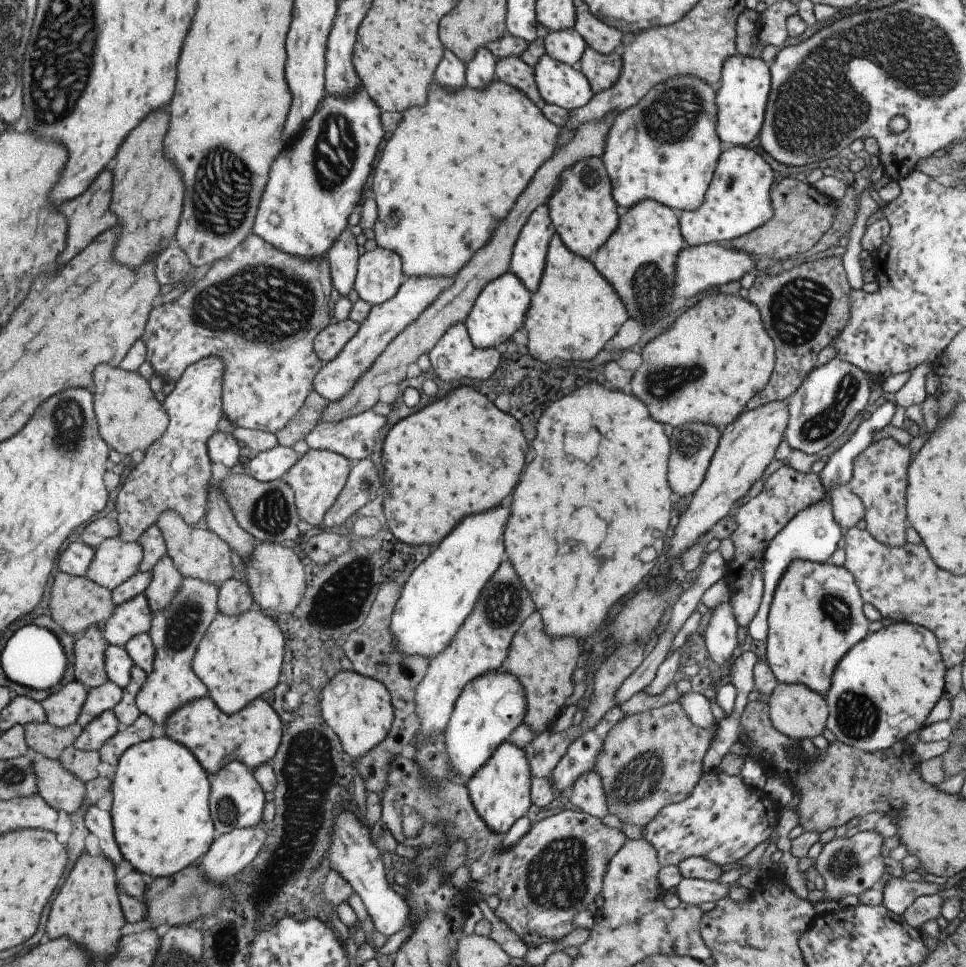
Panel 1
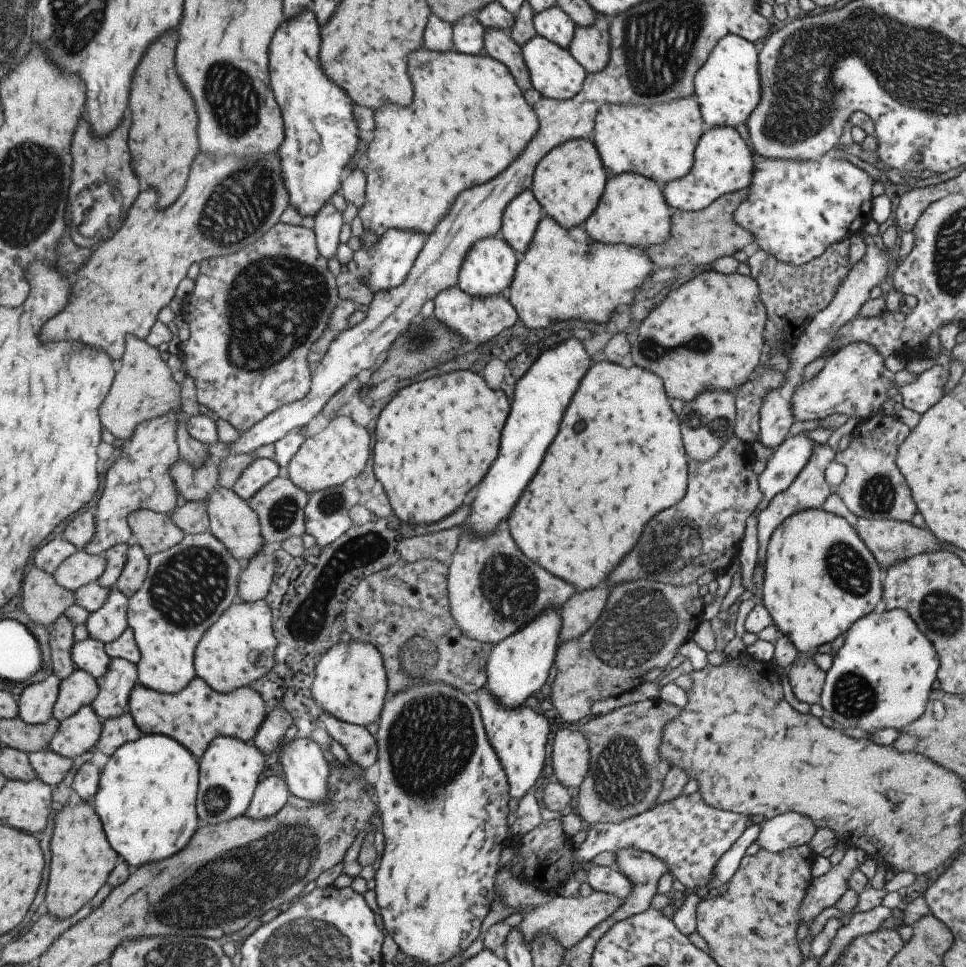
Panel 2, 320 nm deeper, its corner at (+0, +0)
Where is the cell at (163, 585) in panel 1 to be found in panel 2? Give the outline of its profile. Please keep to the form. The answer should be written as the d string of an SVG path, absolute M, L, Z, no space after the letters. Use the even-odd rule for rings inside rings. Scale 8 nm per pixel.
M133 540L128 543L123 568L114 584L127 598L141 586L143 579L147 576L148 567L148 557L143 554L139 545Z

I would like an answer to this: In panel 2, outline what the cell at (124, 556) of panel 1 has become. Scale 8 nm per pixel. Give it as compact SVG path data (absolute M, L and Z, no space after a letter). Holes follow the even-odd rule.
M76 550L59 564L51 576L57 584L73 592L77 587L95 581L103 569L102 556L93 556L83 550Z

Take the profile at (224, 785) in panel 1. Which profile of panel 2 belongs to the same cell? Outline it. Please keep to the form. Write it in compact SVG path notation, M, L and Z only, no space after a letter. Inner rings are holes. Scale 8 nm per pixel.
M217 735L211 740L197 759L196 815L199 820L207 825L216 825L244 814L258 783L257 776L263 771L263 755L254 744L235 737Z

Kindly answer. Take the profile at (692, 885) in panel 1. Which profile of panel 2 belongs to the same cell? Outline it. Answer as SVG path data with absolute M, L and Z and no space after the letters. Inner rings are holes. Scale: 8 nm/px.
M591 862L585 873L585 881L593 891L609 893L623 899L630 893L630 882L617 870Z

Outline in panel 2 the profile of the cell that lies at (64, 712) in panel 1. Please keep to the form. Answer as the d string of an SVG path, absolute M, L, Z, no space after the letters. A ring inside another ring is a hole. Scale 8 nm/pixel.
M54 674L27 685L17 697L20 717L28 725L44 723L52 716L60 678Z

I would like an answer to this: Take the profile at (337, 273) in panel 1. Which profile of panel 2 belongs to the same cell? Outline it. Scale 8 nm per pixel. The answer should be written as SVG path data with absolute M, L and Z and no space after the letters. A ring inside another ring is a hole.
M327 201L311 218L311 230L314 234L319 254L327 261L335 255L335 248L339 244L339 228L342 224L342 214Z

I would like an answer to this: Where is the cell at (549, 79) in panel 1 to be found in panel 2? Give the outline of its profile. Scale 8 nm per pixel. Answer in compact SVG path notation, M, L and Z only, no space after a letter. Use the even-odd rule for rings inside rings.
M535 34L521 46L523 62L527 67L531 86L539 92L541 97L555 100L565 100L575 96L582 88L586 72L579 63L569 54L568 49L544 39Z

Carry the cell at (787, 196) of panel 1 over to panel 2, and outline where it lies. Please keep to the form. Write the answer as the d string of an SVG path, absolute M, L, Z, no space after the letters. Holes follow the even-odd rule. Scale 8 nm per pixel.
M747 191L730 192L726 195L718 196L709 206L698 211L685 212L671 210L670 213L670 235L661 244L651 245L641 248L656 267L664 268L693 268L695 266L705 266L711 264L721 256L733 256L734 252L741 250L754 241L750 232L743 230L732 219L732 214L737 205L747 196Z

